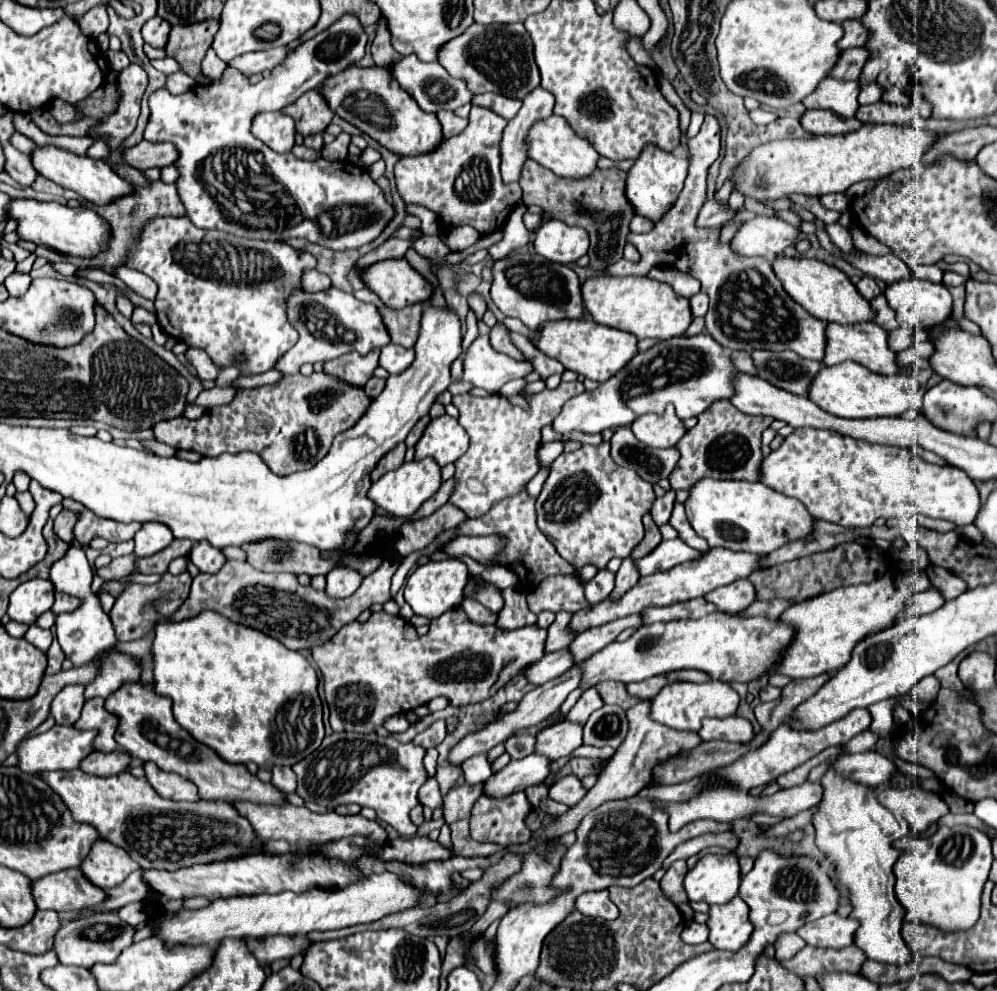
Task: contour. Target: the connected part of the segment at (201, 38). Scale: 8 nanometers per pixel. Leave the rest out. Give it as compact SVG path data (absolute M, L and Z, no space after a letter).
M205 19L191 25L175 25L165 47L167 55L181 65L181 71L201 85L211 83L201 77L201 61L207 49L211 47L217 29L219 29L217 19Z

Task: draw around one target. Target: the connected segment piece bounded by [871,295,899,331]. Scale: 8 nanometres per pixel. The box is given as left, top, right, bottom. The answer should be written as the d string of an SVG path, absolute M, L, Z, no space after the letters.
M879 295L875 301L871 301L871 307L873 307L873 311L875 311L873 321L875 321L879 327L883 327L885 331L893 331L893 329L899 327L897 319L895 319L895 313L889 309L889 305L885 303L885 297L883 297L883 295Z

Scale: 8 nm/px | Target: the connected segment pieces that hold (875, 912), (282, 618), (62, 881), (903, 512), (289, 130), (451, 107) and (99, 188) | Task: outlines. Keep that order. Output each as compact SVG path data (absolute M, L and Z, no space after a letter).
M833 769L821 777L823 799L813 813L815 841L817 847L835 863L839 881L849 889L849 899L853 905L853 919L859 919L861 927L855 935L855 945L873 961L903 965L913 959L911 949L901 937L903 925L903 907L893 893L895 877L893 863L899 855L891 847L895 839L901 837L899 823L893 813L877 801L877 793L861 783L843 779Z
M393 557L385 559L383 565L363 579L359 591L347 599L333 599L325 595L323 591L315 591L313 587L299 585L297 577L291 573L275 573L267 575L261 571L255 571L253 567L247 567L243 561L227 561L219 573L215 575L203 575L199 573L193 579L191 595L187 601L167 619L163 621L183 621L199 615L205 609L217 611L223 617L227 617L233 623L253 627L285 647L297 651L297 649L311 649L319 645L319 641L331 639L343 625L355 621L361 611L369 609L373 603L387 603L391 601L391 577L397 569L399 561Z
M63 869L31 881L31 895L39 909L81 911L105 899L103 889L91 885L79 869Z
M813 427L795 429L793 435L785 437L785 441L781 443L777 451L771 451L771 455L763 457L761 469L759 469L759 483L787 497L799 499L813 517L831 521L843 527L869 527L879 517L901 519L909 515L927 515L933 519L947 519L959 527L965 527L975 521L981 509L979 491L963 469L957 469L951 465L941 467L941 465L927 463L921 457L911 455L909 449L865 443L847 435L843 437L841 433L835 433L835 431L813 429Z
M275 111L253 119L253 135L277 153L289 153L295 145L295 123L289 115Z
M413 55L403 57L401 61L395 63L393 67L393 77L399 81L399 85L419 103L419 107L427 113L437 113L441 109L447 111L455 111L457 107L463 107L467 103L471 103L473 93L467 87L467 81L463 79L455 79L451 77L439 63L423 63L419 59L415 59Z
M37 145L31 153L31 163L33 163L35 171L41 173L43 177L55 181L57 185L61 185L65 189L79 193L81 197L85 197L87 201L91 201L95 205L109 203L111 199L123 195L123 191L131 191L131 185L127 181L123 181L105 161L95 161L87 155L75 155L75 153L69 153L67 149L55 147L55 145Z

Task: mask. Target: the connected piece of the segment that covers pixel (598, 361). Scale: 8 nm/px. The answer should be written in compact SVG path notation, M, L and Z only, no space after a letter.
M561 319L561 321L547 321L537 329L537 335L533 339L533 345L545 353L551 359L557 359L563 363L565 369L575 371L587 379L593 379L597 383L607 381L611 375L615 375L635 353L637 353L637 339L631 333L599 325L595 321L585 319Z

